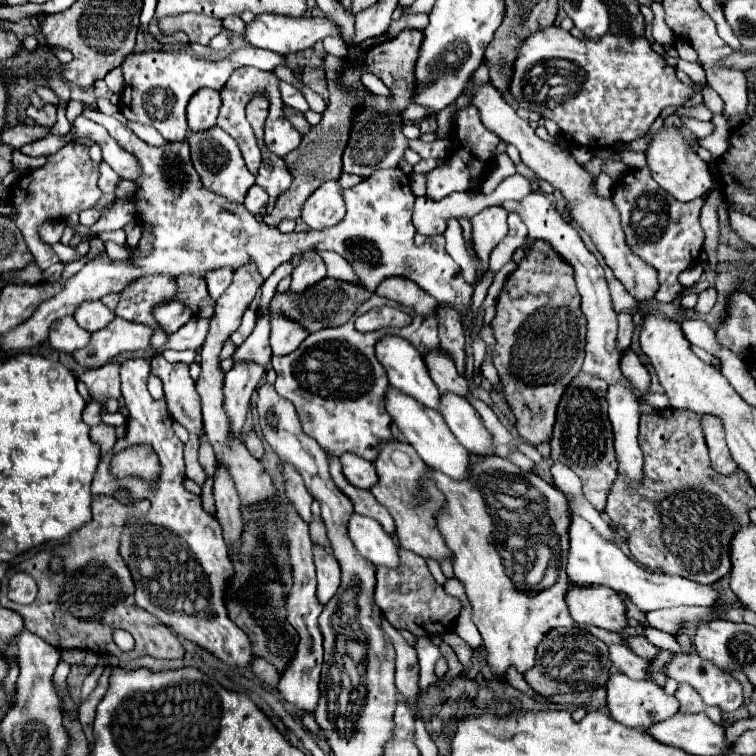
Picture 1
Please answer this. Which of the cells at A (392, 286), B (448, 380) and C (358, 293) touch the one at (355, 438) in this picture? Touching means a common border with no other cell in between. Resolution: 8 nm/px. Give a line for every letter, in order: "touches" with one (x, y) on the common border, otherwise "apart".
A: touches (423, 314)
B: touches (434, 352)
C: touches (332, 326)

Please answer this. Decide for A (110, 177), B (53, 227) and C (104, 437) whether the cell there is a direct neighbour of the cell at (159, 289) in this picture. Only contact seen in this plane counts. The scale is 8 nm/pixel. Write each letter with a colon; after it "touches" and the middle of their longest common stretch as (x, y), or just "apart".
A: apart
B: apart
C: apart

